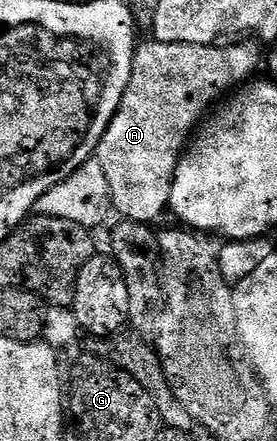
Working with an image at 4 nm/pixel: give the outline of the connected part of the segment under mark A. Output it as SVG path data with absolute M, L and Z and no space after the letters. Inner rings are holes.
M147 40L143 46L141 43L135 49L132 76L128 80L124 100L120 100L120 108L116 116L112 116L96 151L96 161L100 168L104 168L104 176L108 180L113 209L119 210L123 219L154 224L162 213L167 213L174 173L192 135L211 113L210 105L213 102L221 103L227 95L237 91L257 75L254 74L258 70L257 48L259 49L250 40L234 40L229 44L213 46L164 44Z

